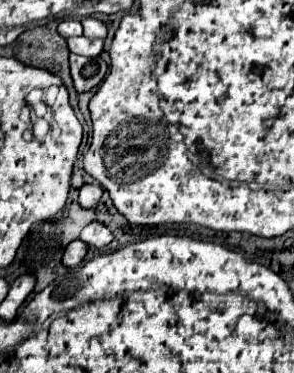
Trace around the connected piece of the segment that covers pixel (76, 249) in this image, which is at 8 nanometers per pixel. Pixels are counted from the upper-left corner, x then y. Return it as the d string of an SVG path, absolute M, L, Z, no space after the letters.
M73 241L73 245L69 245L63 253L63 265L65 267L77 267L87 255L87 245L83 241Z

